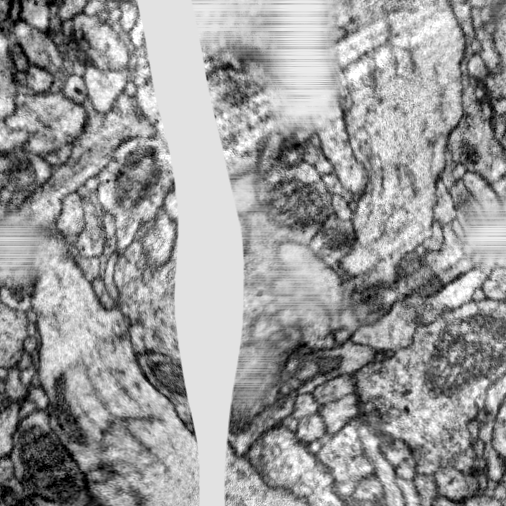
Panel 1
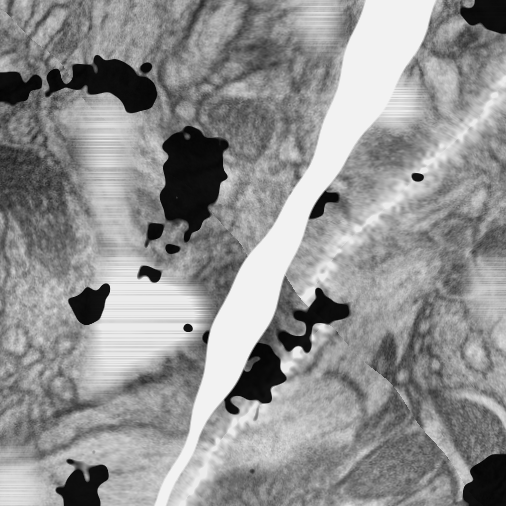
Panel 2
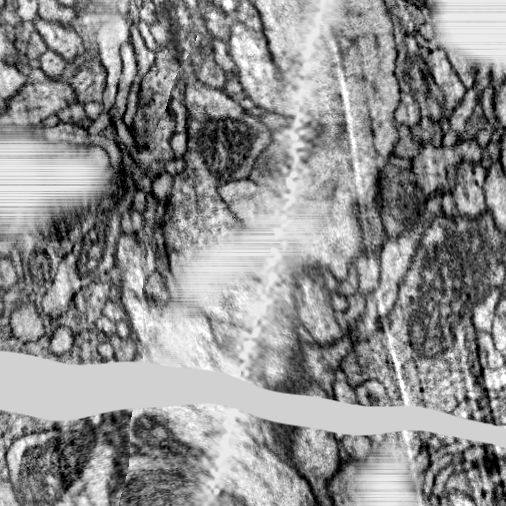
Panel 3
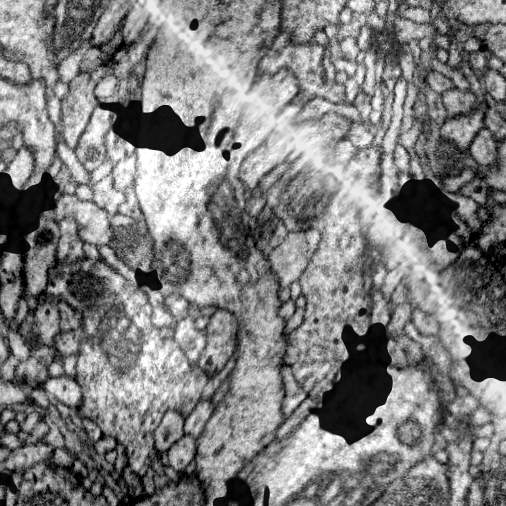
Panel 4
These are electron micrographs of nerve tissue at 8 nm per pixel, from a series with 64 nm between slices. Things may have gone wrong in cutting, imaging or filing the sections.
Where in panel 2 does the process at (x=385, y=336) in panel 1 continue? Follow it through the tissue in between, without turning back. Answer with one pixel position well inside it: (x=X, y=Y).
(x=139, y=240)

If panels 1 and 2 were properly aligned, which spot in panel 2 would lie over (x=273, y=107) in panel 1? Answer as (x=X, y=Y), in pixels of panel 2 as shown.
(x=297, y=36)

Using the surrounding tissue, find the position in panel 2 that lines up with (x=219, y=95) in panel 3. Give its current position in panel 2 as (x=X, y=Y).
(x=255, y=74)

